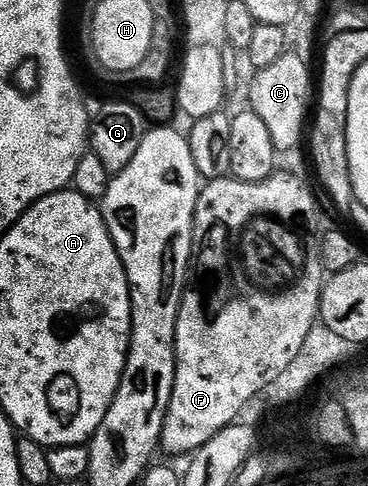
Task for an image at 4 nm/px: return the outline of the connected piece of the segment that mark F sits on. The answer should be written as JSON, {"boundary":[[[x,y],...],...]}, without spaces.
{"boundary":[[[277,171],[272,176],[261,181],[239,181],[237,177],[219,177],[216,181],[207,182],[200,190],[200,198],[196,204],[194,227],[192,228],[192,263],[190,276],[184,286],[184,297],[180,301],[180,314],[176,328],[176,378],[174,391],[170,399],[170,407],[166,411],[166,419],[162,427],[160,443],[163,452],[185,453],[191,455],[196,450],[218,435],[220,429],[235,422],[238,411],[242,411],[253,395],[258,395],[266,383],[274,383],[286,367],[290,367],[294,355],[302,351],[302,343],[306,343],[306,335],[318,323],[320,315],[320,296],[324,290],[326,270],[324,257],[320,253],[320,238],[322,224],[320,225],[320,209],[316,206],[316,197],[292,173]]]}

